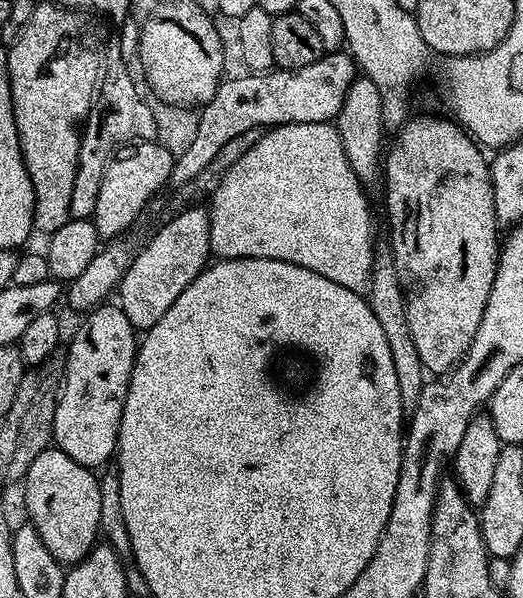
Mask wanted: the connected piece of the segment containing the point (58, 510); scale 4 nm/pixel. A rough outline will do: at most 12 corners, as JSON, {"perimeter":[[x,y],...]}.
{"perimeter":[[50,448],[26,471],[28,521],[62,564],[98,545],[101,486]]}

